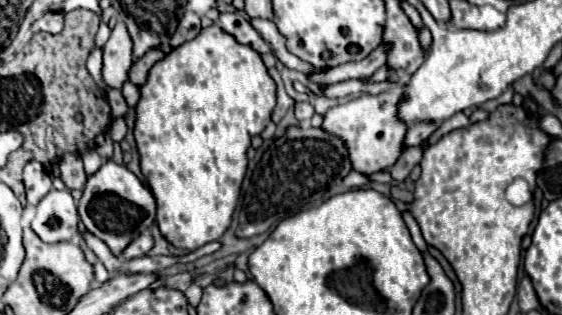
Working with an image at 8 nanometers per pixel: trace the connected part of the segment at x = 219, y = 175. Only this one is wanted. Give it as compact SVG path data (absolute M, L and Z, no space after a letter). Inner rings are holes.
M217 24L203 28L201 34L197 38L193 38L191 42L185 42L183 46L175 48L171 54L165 56L165 60L157 62L151 72L149 72L149 80L141 86L141 100L135 108L137 112L137 122L135 122L135 142L139 148L139 156L141 156L141 170L147 178L147 184L157 200L157 224L161 234L165 236L167 242L171 242L175 248L183 248L183 250L195 250L207 242L219 240L223 236L223 232L229 228L231 218L233 218L233 210L237 206L239 200L239 190L241 190L241 182L247 170L247 148L251 146L251 136L253 132L261 132L271 116L271 110L275 108L275 82L271 80L267 68L261 62L261 56L251 48L251 46L243 46L239 44L233 36L225 34Z

